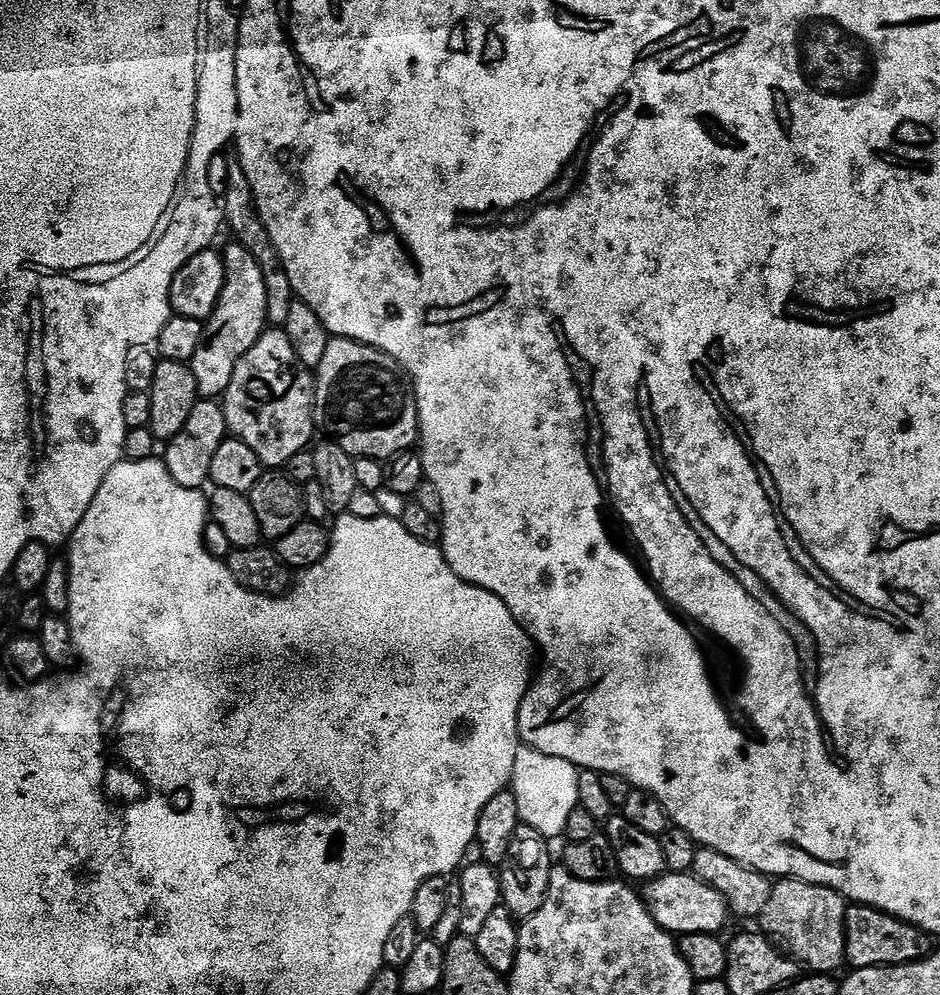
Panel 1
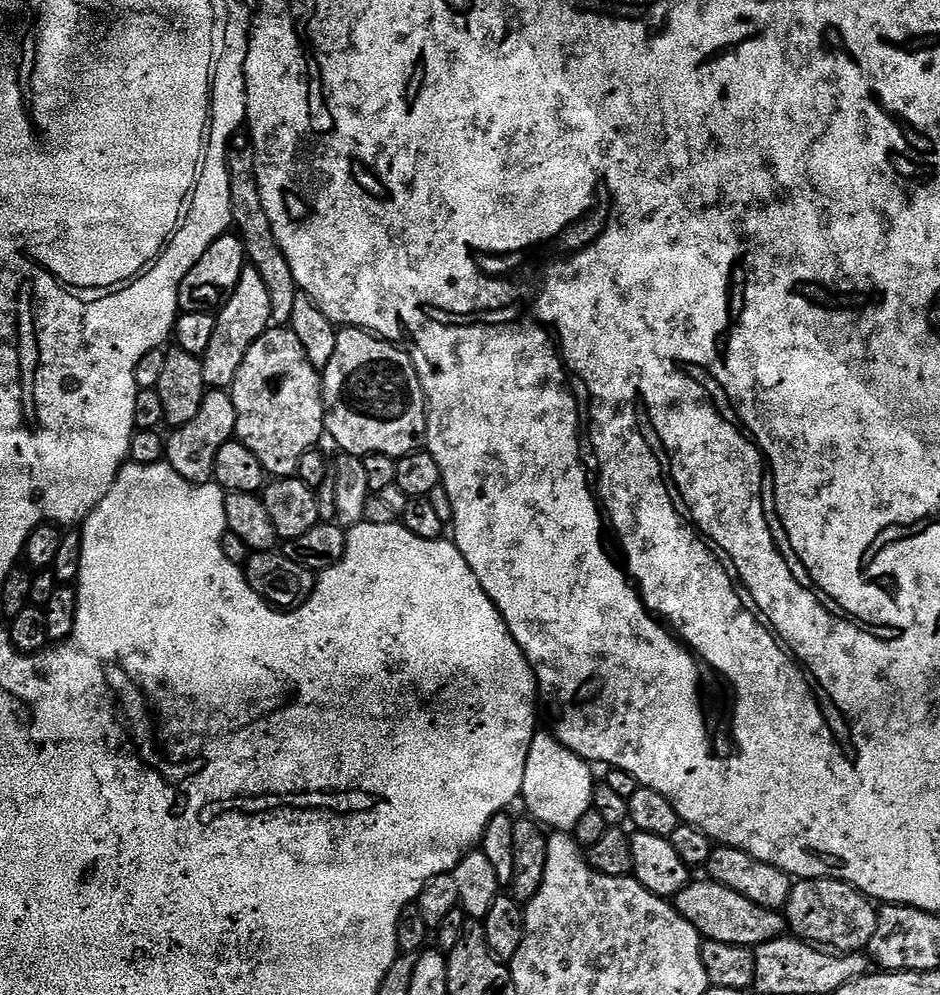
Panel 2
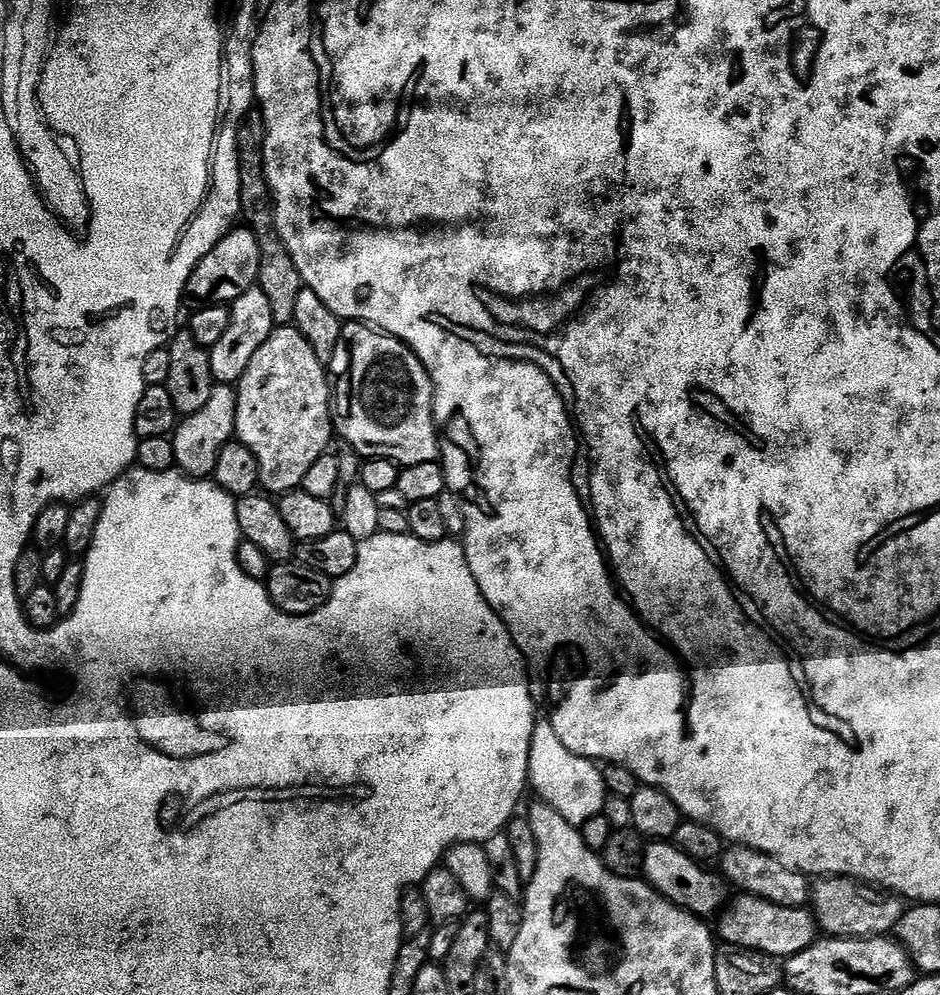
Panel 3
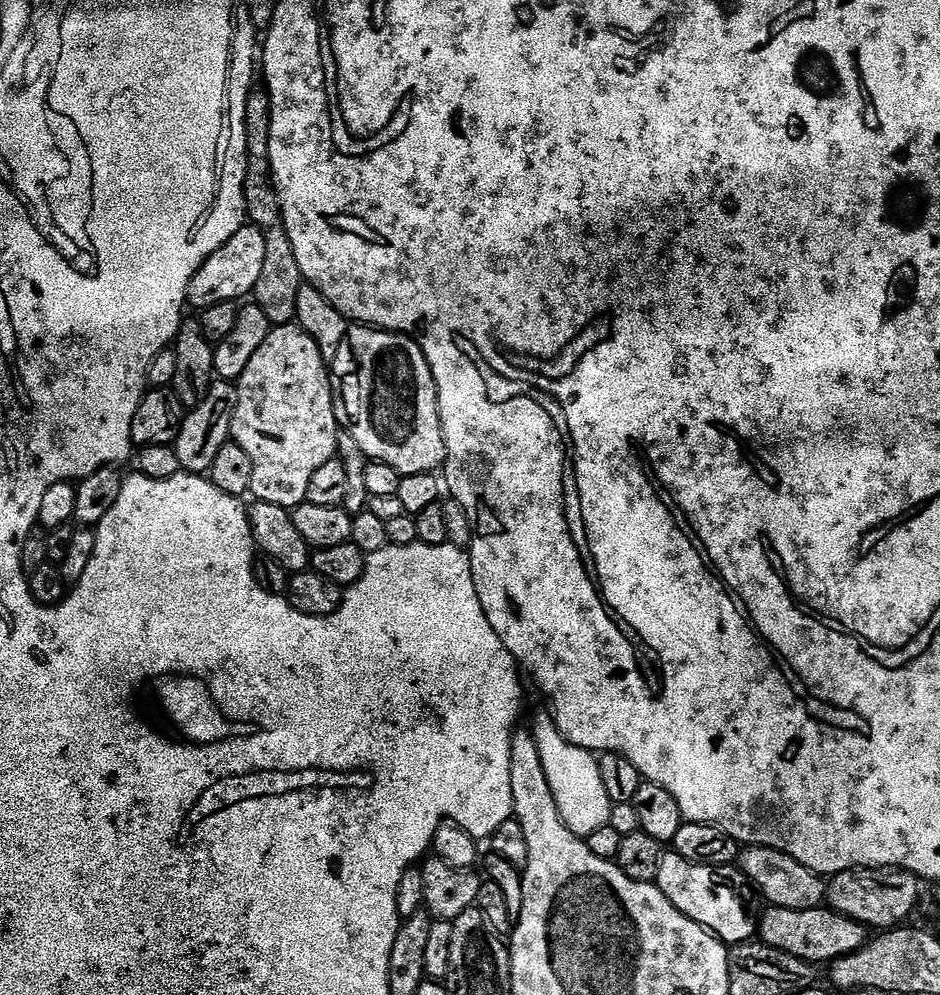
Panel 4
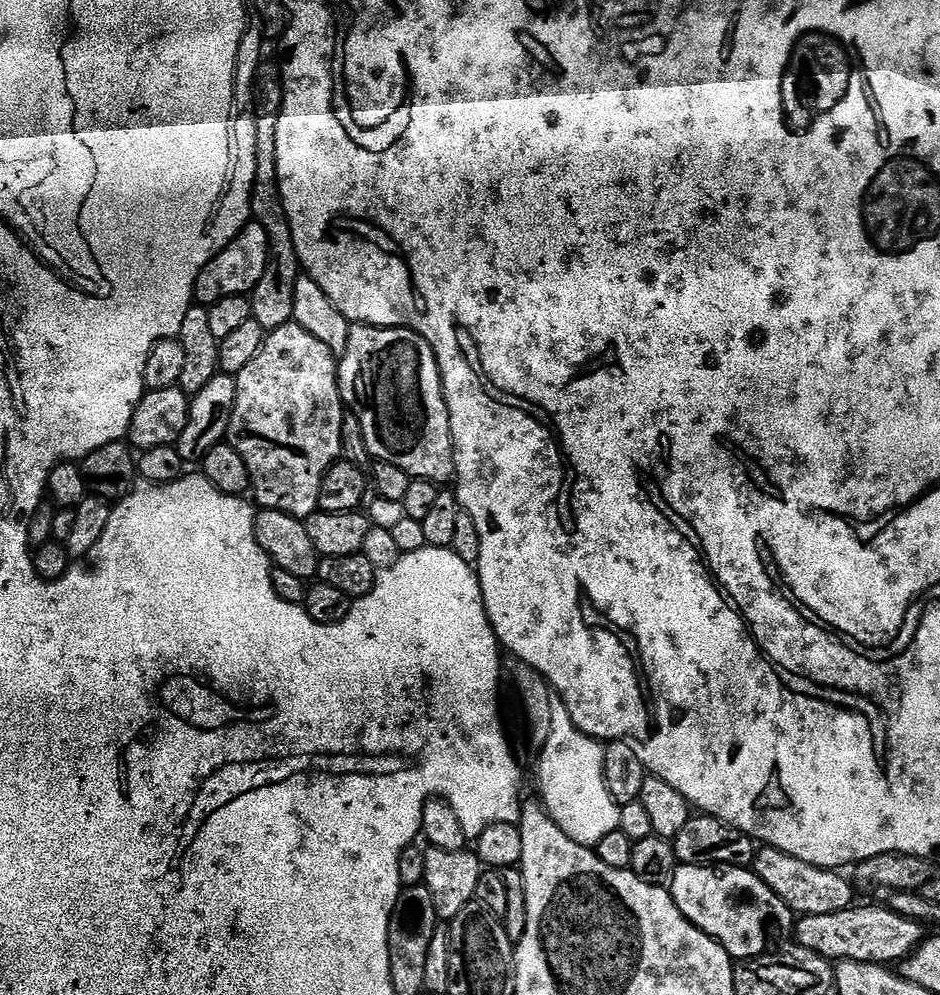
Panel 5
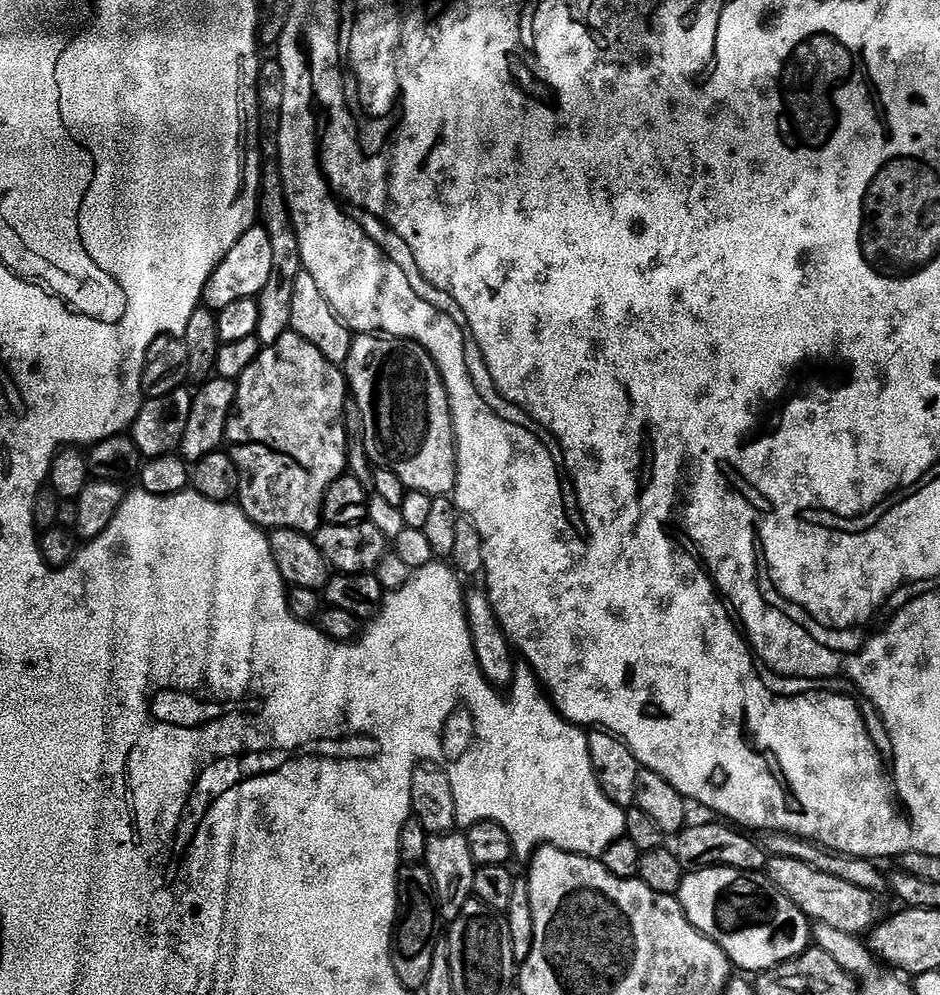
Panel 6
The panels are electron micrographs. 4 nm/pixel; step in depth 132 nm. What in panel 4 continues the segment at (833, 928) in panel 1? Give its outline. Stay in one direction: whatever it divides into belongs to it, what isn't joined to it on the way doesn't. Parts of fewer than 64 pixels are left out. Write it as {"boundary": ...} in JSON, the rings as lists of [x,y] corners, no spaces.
{"boundary":[[[851,868],[831,877],[826,884],[826,904],[833,912],[841,912],[846,918],[864,925],[869,930],[891,930],[903,925],[904,920],[916,908],[920,900],[921,881],[912,872],[891,868]]]}

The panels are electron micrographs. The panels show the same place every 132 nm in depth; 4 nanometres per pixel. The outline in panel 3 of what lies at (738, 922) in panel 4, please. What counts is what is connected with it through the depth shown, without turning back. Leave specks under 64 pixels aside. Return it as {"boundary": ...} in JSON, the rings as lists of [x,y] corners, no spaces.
{"boundary":[[[652,842],[645,847],[643,879],[655,892],[684,909],[685,912],[692,913],[693,916],[715,917],[729,899],[729,889],[726,887],[723,875],[713,872],[703,864],[694,863],[688,855],[676,847],[675,843]]]}

